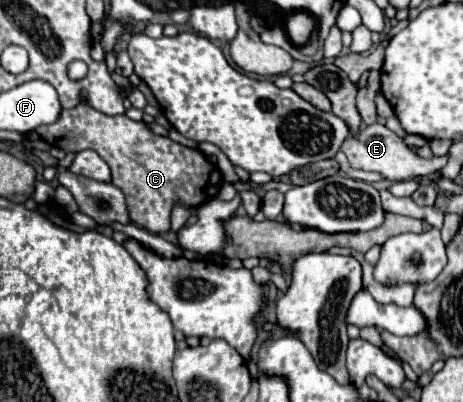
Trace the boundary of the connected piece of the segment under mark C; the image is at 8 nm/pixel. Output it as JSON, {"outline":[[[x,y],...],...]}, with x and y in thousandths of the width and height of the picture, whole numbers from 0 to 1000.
{"outline":[[[175,229],[162,269],[136,274],[119,308],[76,318],[76,333],[145,383],[162,383],[184,368],[205,373],[240,418],[240,453],[266,473],[283,547],[330,582],[365,577],[369,522],[382,507],[400,517],[430,517],[460,498],[482,463],[482,433],[447,388],[438,388],[434,373],[391,363],[361,338],[343,338],[313,303],[292,303],[270,284],[231,289],[197,269],[188,259],[188,229]]]}

